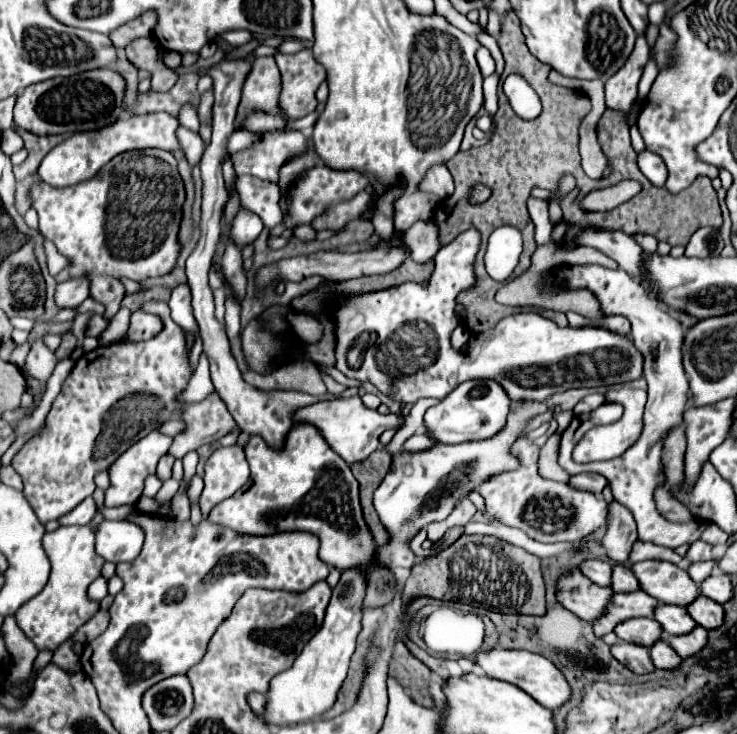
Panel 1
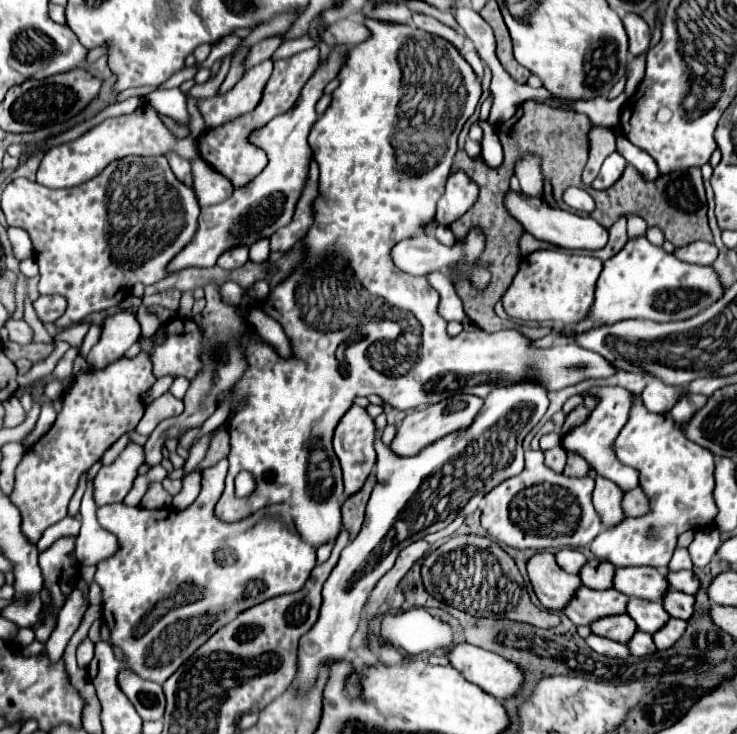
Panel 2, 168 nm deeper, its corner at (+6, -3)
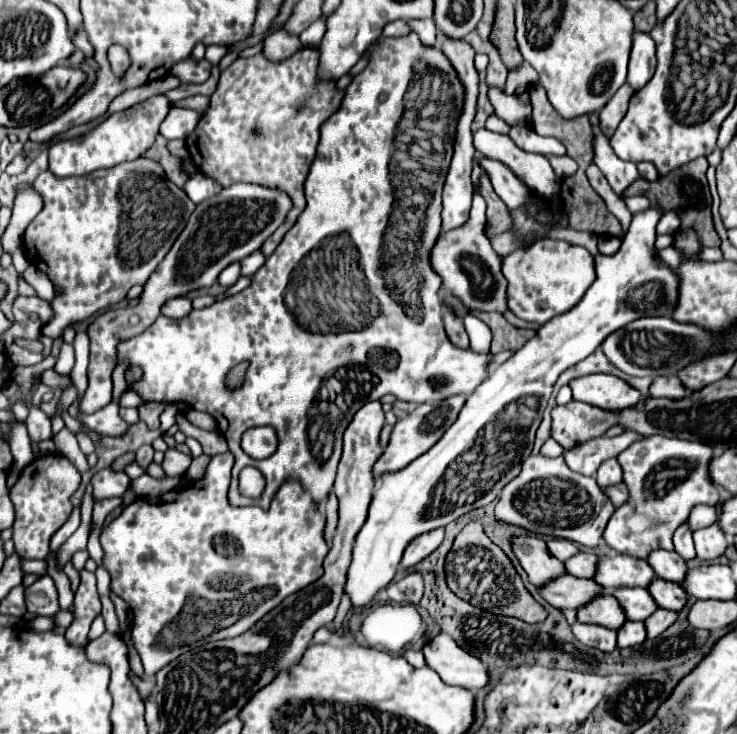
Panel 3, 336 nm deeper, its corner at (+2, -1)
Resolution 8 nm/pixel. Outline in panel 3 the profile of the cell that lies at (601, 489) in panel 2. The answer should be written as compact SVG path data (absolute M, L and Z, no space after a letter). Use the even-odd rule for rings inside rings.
M617 459L603 461L601 467L595 473L595 479L597 479L597 483L599 483L601 489L605 489L609 485L615 485L615 483L621 483L623 481L623 473L621 473L619 461Z

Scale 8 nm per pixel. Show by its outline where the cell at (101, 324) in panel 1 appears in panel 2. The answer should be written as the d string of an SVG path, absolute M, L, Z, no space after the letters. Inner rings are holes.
M74 347L70 348L59 360L56 367L52 371L52 374L57 379L65 379L67 377L71 377L73 371L73 363L78 353L78 349Z

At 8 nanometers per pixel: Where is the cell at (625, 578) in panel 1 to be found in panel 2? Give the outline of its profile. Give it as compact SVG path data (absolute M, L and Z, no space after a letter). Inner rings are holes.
M591 559L581 569L579 577L585 583L585 587L603 591L603 589L611 589L613 587L613 575L615 575L615 567L611 563L605 563L605 561L599 561L599 559Z

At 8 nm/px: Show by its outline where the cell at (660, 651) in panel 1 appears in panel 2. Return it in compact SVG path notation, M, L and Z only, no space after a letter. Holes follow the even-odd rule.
M637 631L627 645L631 649L631 655L637 655L637 657L653 655L653 651L657 651L657 647L653 647L653 637L643 631Z

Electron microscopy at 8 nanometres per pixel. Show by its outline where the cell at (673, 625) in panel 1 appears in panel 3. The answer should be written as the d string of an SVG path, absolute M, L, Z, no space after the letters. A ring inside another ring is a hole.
M615 589L613 597L617 597L621 609L625 609L625 617L631 621L645 621L657 609L647 589Z

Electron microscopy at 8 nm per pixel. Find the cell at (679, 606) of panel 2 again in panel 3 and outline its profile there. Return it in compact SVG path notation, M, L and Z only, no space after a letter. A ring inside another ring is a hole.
M653 579L647 587L647 591L651 593L651 597L655 599L655 603L663 609L671 609L671 611L681 611L681 607L687 601L687 593L683 591L683 587L679 583L671 583L671 581L661 581L661 579Z

